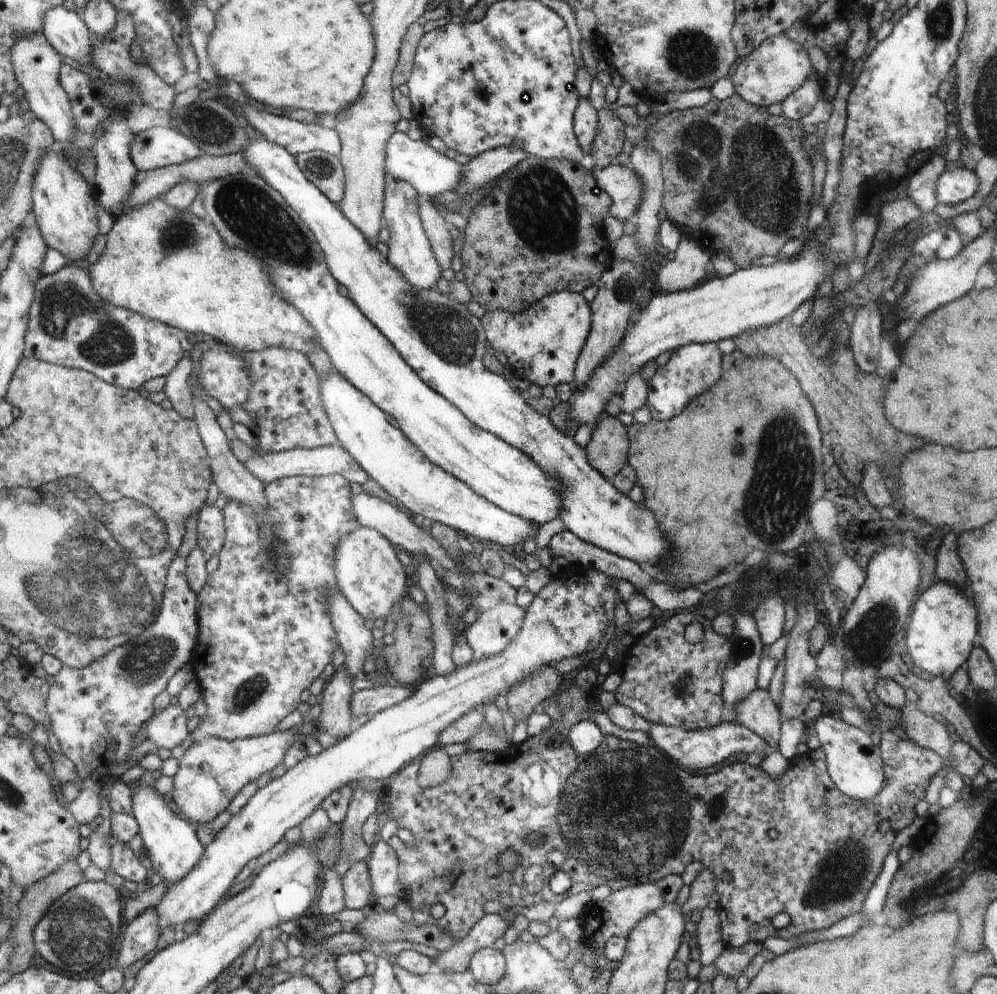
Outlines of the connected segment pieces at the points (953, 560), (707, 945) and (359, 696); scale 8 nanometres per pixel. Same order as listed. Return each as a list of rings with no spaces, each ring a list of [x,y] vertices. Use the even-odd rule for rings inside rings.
[[[952,532],[946,534],[942,546],[937,550],[936,576],[941,582],[950,582],[956,586],[966,584],[966,572],[962,568],[962,562],[956,554],[956,536]]]
[[[705,906],[701,910],[701,920],[697,924],[697,937],[699,942],[699,961],[701,966],[708,966],[716,962],[722,954],[724,944],[720,926],[721,916],[716,909]]]
[[[378,685],[371,689],[359,688],[353,698],[353,713],[356,717],[361,714],[379,714],[382,710],[400,705],[410,698],[413,692],[413,688],[406,686]]]

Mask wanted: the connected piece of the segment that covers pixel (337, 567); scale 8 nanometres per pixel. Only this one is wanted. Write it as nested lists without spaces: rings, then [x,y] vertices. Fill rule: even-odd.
[[[357,527],[342,537],[334,549],[333,570],[341,594],[362,619],[374,620],[380,626],[386,621],[394,600],[406,596],[406,574],[392,546],[378,531]]]

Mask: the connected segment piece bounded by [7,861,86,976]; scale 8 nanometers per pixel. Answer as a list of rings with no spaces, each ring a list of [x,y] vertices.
[[[71,861],[64,869],[58,873],[52,874],[38,883],[34,884],[27,890],[23,901],[21,902],[21,912],[19,914],[18,924],[12,932],[13,944],[15,945],[15,952],[11,957],[8,971],[12,971],[13,976],[18,973],[25,972],[33,966],[34,958],[36,958],[37,943],[35,940],[35,931],[40,925],[40,922],[46,917],[50,908],[54,906],[60,898],[63,898],[68,892],[74,888],[81,886],[82,879],[85,879],[84,872],[80,870],[80,866],[76,861]]]

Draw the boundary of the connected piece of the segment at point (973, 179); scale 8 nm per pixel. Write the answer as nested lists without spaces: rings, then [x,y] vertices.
[[[966,166],[946,168],[935,181],[936,200],[940,204],[950,206],[964,202],[966,198],[972,198],[979,189],[978,175]]]

